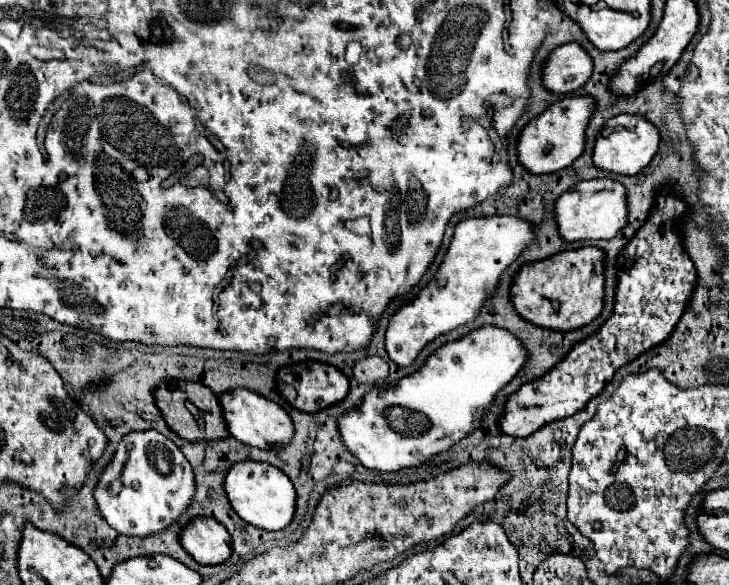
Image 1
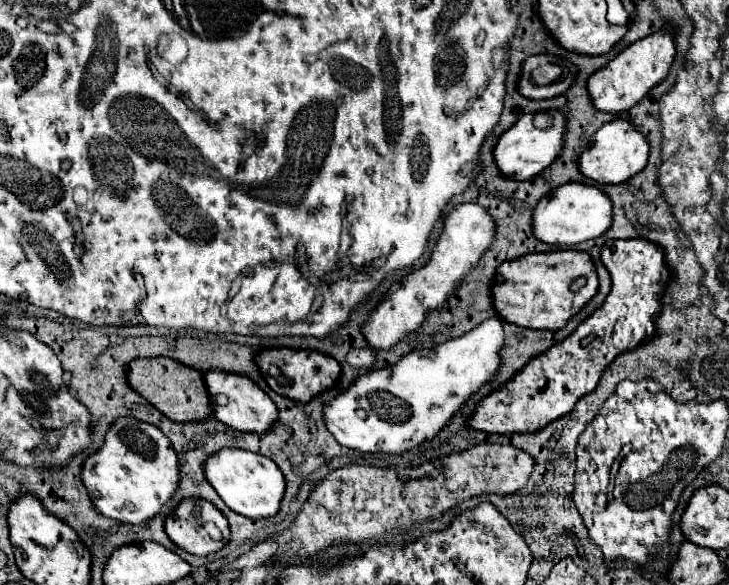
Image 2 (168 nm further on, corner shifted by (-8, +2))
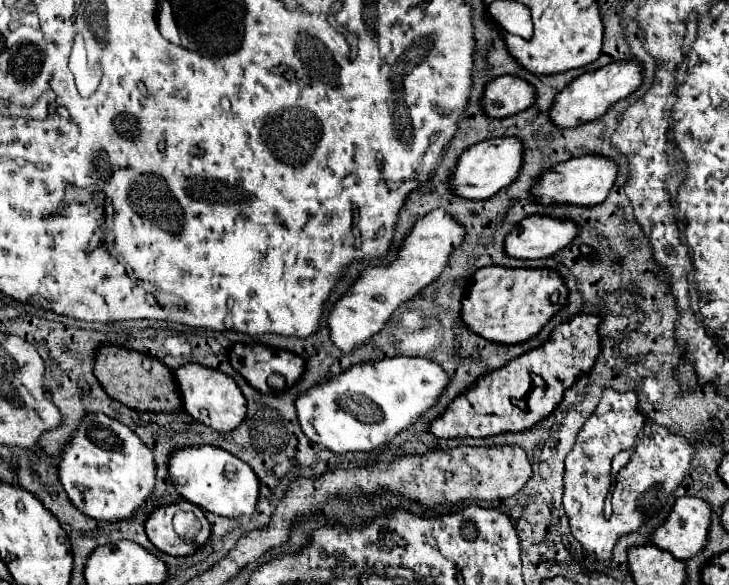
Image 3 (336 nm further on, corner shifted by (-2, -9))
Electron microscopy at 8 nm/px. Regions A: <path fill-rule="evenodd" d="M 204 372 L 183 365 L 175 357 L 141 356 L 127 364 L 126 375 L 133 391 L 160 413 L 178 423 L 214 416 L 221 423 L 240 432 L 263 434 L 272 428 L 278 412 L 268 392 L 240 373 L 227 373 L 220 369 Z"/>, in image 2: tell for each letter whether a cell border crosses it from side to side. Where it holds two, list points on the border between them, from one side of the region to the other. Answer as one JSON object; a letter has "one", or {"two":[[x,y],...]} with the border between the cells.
{"A":{"two":[[202,373],[201,378],[209,395],[209,404],[213,415]]}}

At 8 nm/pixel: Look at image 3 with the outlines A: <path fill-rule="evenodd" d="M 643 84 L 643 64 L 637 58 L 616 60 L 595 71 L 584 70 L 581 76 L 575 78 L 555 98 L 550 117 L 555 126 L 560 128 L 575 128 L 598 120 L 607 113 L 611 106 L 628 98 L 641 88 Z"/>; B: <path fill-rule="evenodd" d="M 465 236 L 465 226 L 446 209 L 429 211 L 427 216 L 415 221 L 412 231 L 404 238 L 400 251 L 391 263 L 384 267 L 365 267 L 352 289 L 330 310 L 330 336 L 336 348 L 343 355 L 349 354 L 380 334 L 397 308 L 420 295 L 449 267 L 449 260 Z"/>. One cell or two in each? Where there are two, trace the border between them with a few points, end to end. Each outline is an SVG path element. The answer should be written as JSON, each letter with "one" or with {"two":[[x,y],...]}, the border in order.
{"A":"one","B":"one"}

